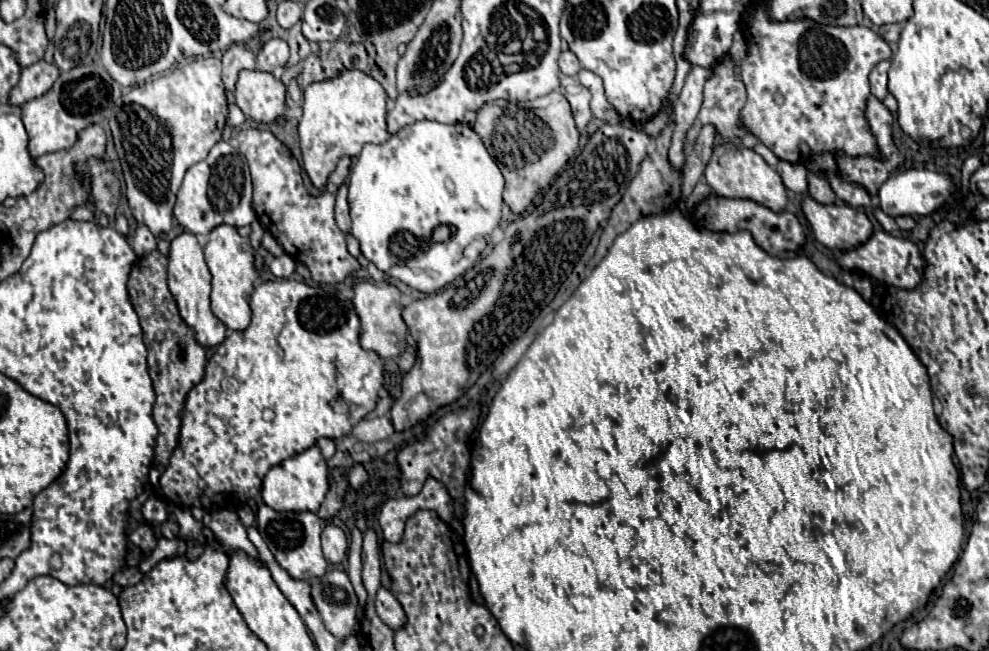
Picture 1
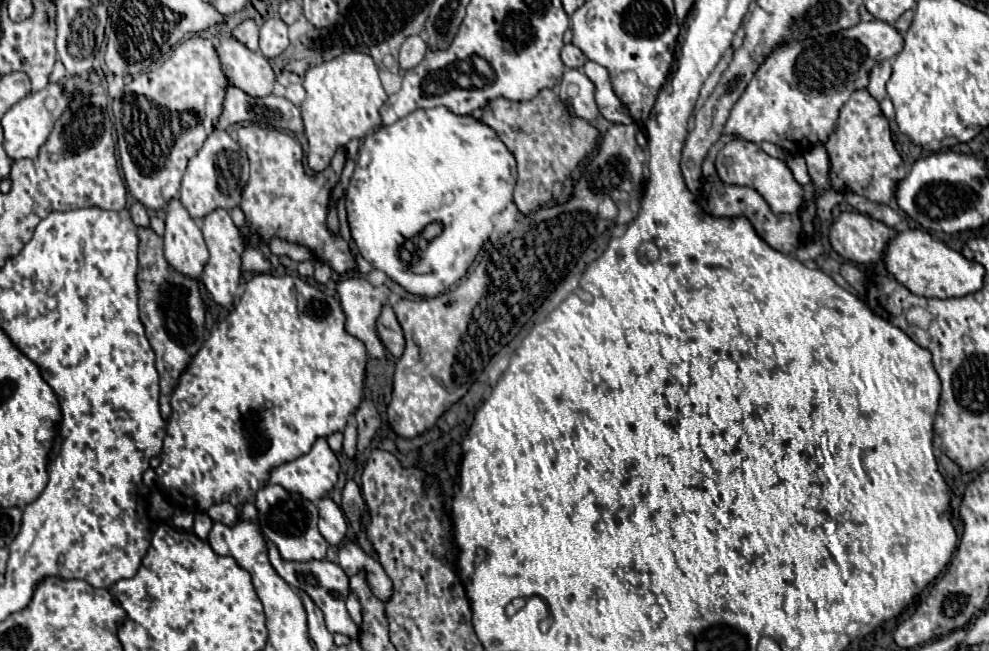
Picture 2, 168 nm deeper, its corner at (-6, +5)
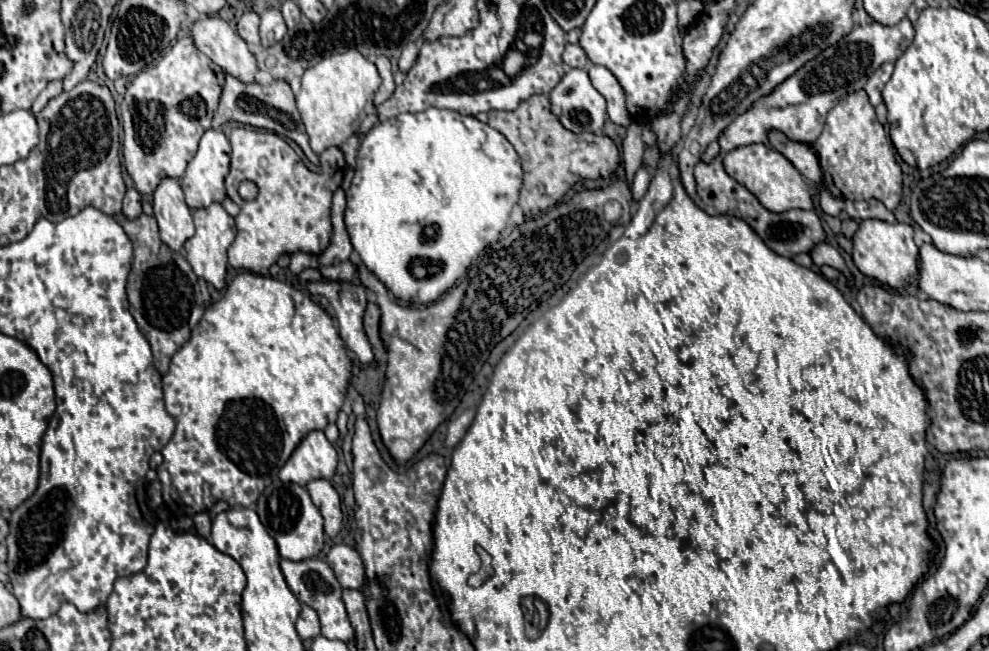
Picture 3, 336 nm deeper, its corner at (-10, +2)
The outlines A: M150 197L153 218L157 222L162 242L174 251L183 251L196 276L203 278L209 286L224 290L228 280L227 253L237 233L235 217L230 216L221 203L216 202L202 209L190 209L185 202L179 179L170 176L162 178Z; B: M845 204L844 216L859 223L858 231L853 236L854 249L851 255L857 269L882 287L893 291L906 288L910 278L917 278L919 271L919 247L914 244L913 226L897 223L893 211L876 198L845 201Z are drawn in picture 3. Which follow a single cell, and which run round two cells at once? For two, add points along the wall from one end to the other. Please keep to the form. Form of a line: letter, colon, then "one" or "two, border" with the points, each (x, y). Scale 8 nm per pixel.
A: two, border (191, 209), (194, 230), (182, 245), (183, 250)
B: two, border (858, 222), (863, 219), (874, 218), (889, 223), (896, 223)

